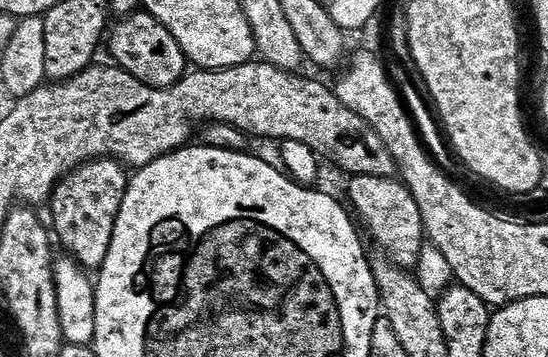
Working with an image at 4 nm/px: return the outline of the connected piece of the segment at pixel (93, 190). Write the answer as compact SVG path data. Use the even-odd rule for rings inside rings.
M96 159L78 165L53 186L52 232L56 240L58 237L69 248L68 256L86 271L100 270L107 257L119 207L123 203L125 189L129 186L129 178L130 174L122 162Z

